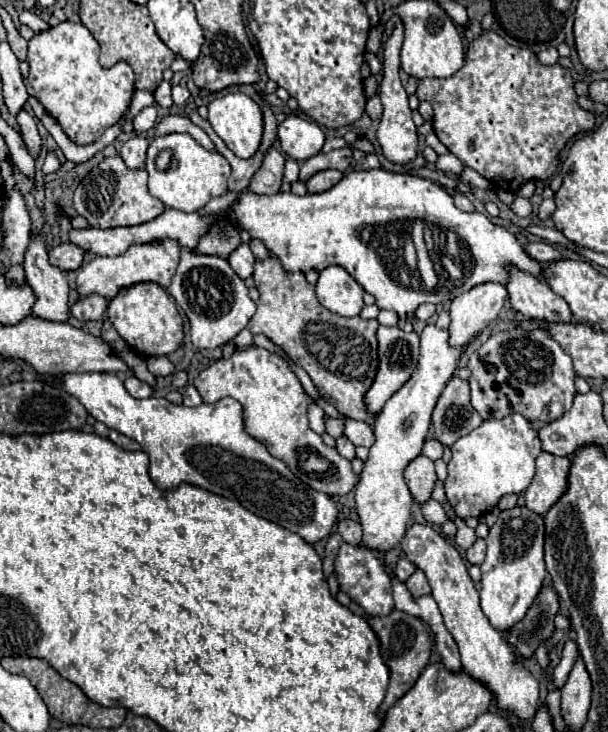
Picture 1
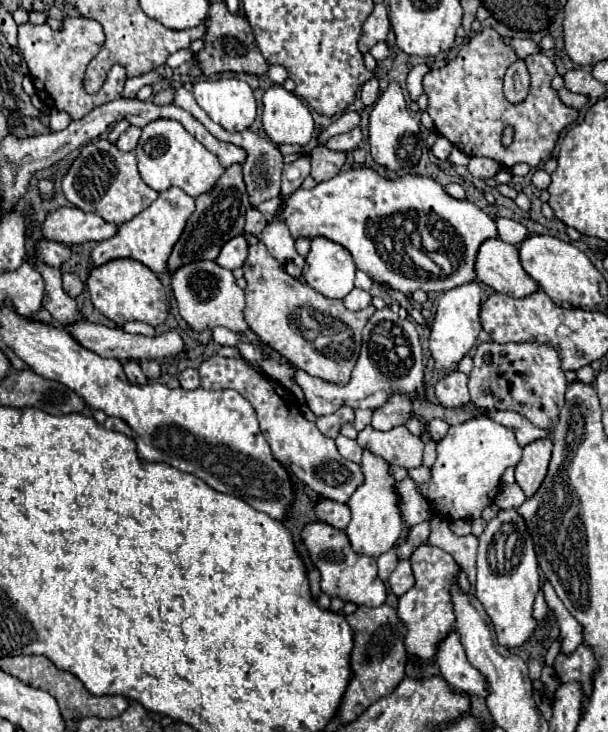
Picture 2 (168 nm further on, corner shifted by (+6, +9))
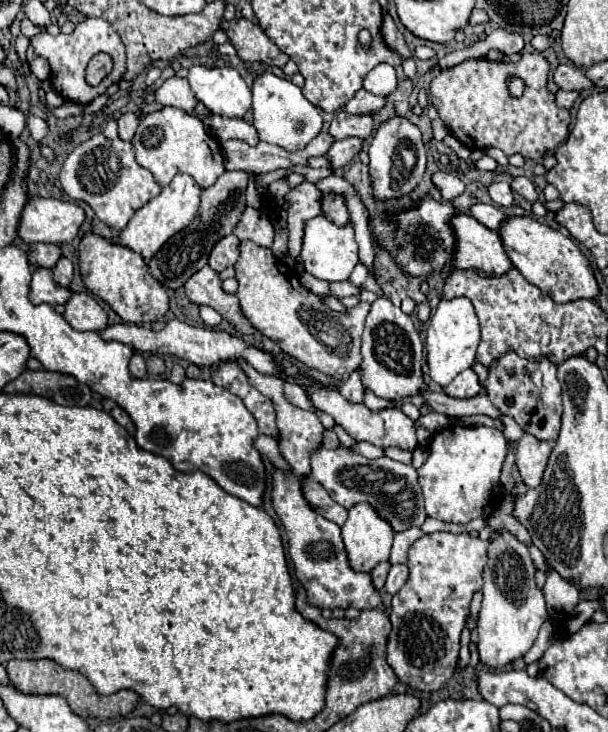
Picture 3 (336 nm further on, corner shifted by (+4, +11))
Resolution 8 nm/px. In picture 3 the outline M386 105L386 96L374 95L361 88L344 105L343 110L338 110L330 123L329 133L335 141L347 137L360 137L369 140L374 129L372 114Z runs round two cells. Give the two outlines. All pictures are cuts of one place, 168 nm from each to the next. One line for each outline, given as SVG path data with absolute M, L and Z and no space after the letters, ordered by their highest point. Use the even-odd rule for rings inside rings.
M361 88L344 105L343 110L353 115L375 114L384 105L386 105L386 96L374 95L374 93L369 93L366 89Z
M338 110L336 113L329 128L329 133L335 141L347 139L347 137L369 140L374 129L372 114L353 115L345 110Z

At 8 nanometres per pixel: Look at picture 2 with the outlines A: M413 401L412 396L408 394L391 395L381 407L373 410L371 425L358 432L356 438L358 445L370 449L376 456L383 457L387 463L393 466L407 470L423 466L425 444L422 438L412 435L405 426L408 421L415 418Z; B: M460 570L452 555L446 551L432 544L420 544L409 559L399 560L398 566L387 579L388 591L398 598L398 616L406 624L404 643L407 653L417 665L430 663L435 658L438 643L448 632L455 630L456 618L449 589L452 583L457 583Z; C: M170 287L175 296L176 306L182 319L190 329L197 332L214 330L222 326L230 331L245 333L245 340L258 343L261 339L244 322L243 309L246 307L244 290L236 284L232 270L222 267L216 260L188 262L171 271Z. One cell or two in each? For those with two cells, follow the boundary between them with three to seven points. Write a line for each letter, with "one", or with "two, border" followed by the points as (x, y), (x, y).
A: two, border (370, 426), (377, 430), (389, 430), (394, 426), (404, 426)
B: two, border (409, 559), (415, 582), (398, 598)
C: one

